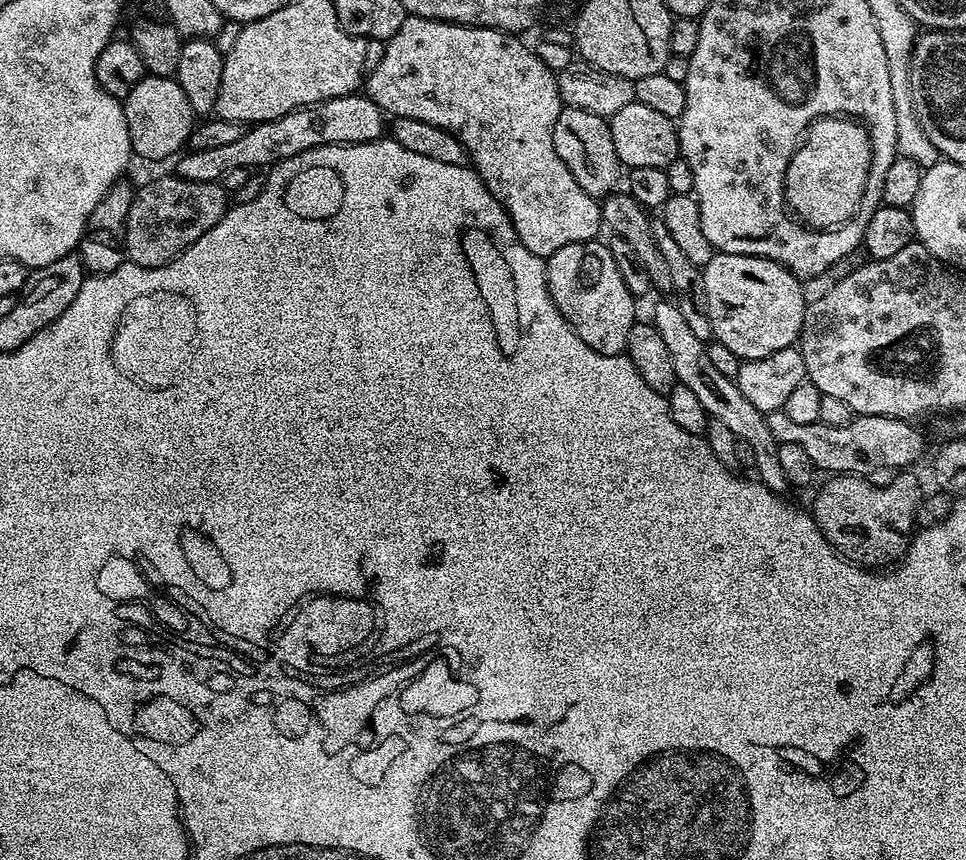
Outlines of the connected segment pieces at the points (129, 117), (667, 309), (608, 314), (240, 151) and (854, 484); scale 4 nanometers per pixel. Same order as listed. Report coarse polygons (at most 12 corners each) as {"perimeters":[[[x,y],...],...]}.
{"perimeters":[[[146,74],[123,97],[137,157],[171,161],[194,113],[175,78]],[[660,298],[650,322],[677,381],[754,450],[772,492],[790,485],[767,415],[710,362],[682,310]],[[599,239],[547,257],[548,289],[598,354],[627,349],[638,322]],[[368,95],[330,98],[185,151],[175,175],[220,182],[327,144],[369,144],[386,114]],[[912,470],[889,484],[837,475],[810,514],[869,570],[908,550],[924,496]]]}

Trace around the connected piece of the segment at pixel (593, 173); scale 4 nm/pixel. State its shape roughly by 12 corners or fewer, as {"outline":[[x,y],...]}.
{"outline":[[567,106],[554,150],[597,198],[622,184],[605,117]]}

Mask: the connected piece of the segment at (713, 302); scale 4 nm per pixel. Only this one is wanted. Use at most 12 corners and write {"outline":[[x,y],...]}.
{"outline":[[713,251],[712,335],[741,361],[799,341],[801,277]]}

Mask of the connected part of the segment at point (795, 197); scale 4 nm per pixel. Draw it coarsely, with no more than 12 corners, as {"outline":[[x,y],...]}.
{"outline":[[824,117],[784,180],[789,209],[827,230],[860,209],[867,127]]}

